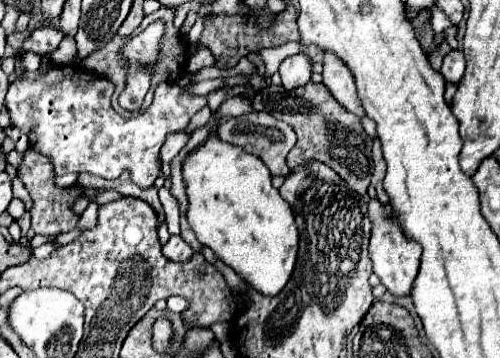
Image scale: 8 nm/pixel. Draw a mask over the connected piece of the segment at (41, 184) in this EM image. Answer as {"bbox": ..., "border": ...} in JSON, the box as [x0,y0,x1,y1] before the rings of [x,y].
{"bbox":[17,148,82,236],"border":[[[28,148],[22,156],[20,166],[18,166],[17,176],[27,188],[31,199],[34,200],[34,206],[32,206],[30,214],[32,214],[32,230],[36,234],[58,236],[58,234],[70,232],[70,230],[74,230],[78,226],[80,214],[76,214],[72,210],[72,204],[82,196],[82,186],[78,186],[78,184],[68,186],[68,188],[56,186],[56,182],[54,182],[56,172],[54,172],[53,163],[48,157]]]}

